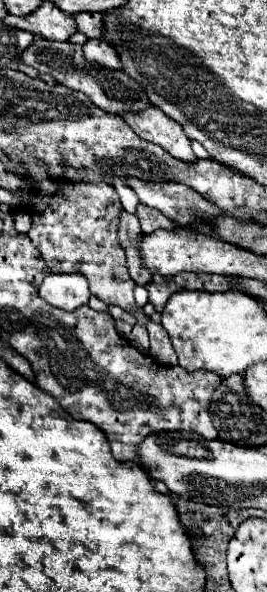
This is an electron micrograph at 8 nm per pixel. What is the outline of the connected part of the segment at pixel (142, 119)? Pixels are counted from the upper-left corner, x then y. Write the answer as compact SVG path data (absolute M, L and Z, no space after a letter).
M147 107L145 111L121 111L125 123L145 141L161 145L175 159L195 161L191 143L183 133L183 127L169 119L161 109Z

